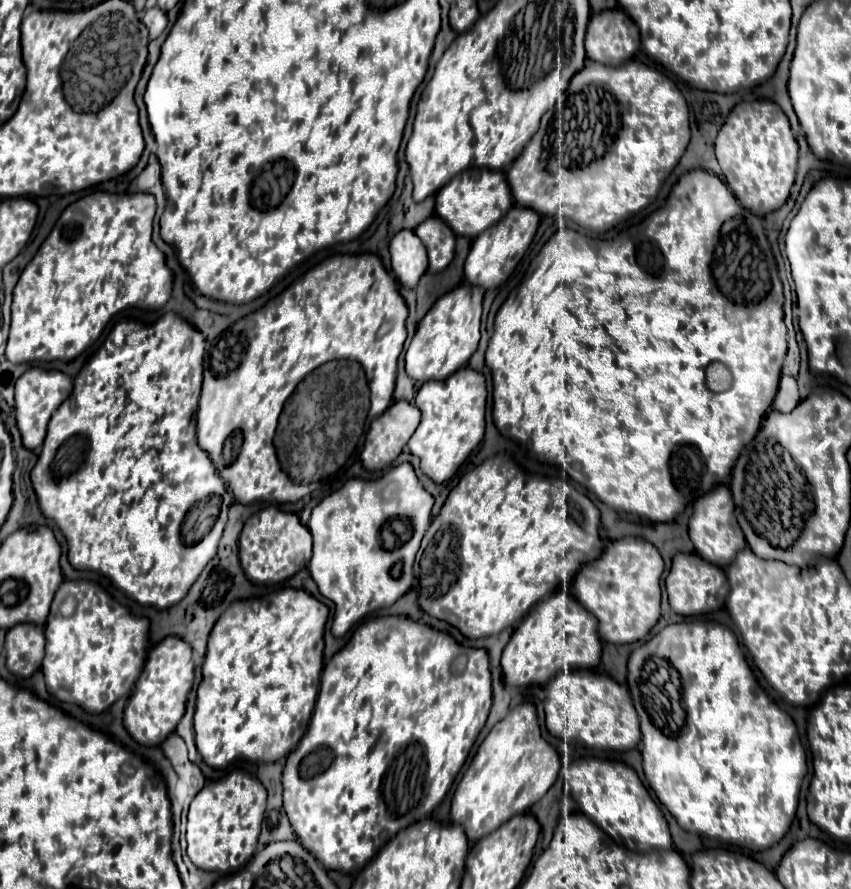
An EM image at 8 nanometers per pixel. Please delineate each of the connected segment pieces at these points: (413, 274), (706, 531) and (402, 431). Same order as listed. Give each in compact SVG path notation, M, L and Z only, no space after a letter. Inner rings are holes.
M400 230L390 240L390 256L392 256L392 270L400 284L414 288L424 270L428 268L428 258L424 244L412 230Z
M720 484L714 490L710 490L708 494L704 494L704 498L696 498L696 502L692 502L688 536L690 536L696 552L704 560L708 560L720 568L728 566L734 560L736 552L746 546L744 534L742 534L742 530L734 518L734 502L732 502L732 494L730 494L728 486Z
M392 402L388 410L376 416L370 424L370 430L364 440L364 450L360 454L364 468L382 470L390 466L414 434L418 422L420 410L414 406L414 402Z

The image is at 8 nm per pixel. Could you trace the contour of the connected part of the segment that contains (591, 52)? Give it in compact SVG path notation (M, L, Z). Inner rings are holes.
M622 8L592 14L586 30L586 54L600 64L618 66L640 46L638 28Z

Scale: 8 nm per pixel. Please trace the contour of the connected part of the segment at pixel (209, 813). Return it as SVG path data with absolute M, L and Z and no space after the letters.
M234 770L220 780L206 784L204 790L200 790L200 794L192 800L188 812L188 858L202 870L236 872L244 868L256 852L264 810L266 788L256 776L244 770Z

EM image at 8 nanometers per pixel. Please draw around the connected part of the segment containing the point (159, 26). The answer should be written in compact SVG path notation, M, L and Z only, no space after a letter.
M154 6L154 8L146 10L142 22L148 26L150 38L158 38L158 36L164 32L164 28L166 28L168 18L166 18L166 12L164 12L164 10L160 10L158 6Z

